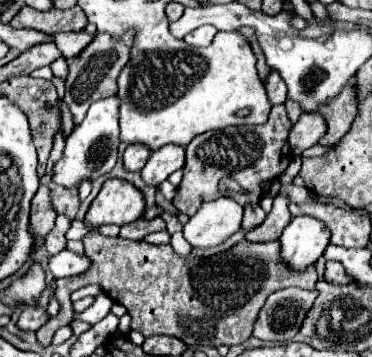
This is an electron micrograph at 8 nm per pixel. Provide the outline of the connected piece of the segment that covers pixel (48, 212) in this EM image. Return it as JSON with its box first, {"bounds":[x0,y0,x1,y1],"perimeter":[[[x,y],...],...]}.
{"bounds":[30,185,58,241],"perimeter":[[[42,185],[32,199],[32,211],[30,211],[30,217],[34,221],[34,233],[38,233],[38,241],[44,241],[46,233],[54,227],[56,215],[58,213],[52,205],[50,189],[46,185]]]}

